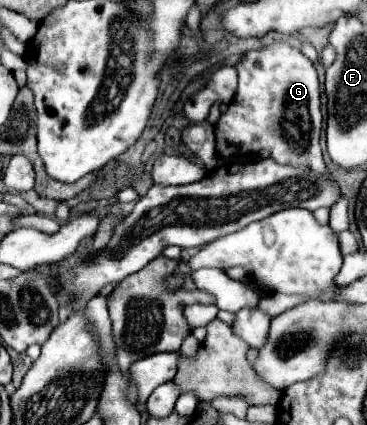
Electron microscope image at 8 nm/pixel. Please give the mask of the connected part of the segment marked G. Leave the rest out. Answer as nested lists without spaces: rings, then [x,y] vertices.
[[[285,42],[247,52],[237,64],[239,88],[229,104],[229,110],[221,114],[215,136],[217,154],[231,156],[235,152],[259,152],[267,148],[271,158],[279,164],[307,166],[315,172],[325,172],[325,162],[319,146],[321,132],[321,104],[319,104],[319,80],[315,66],[297,48]]]

